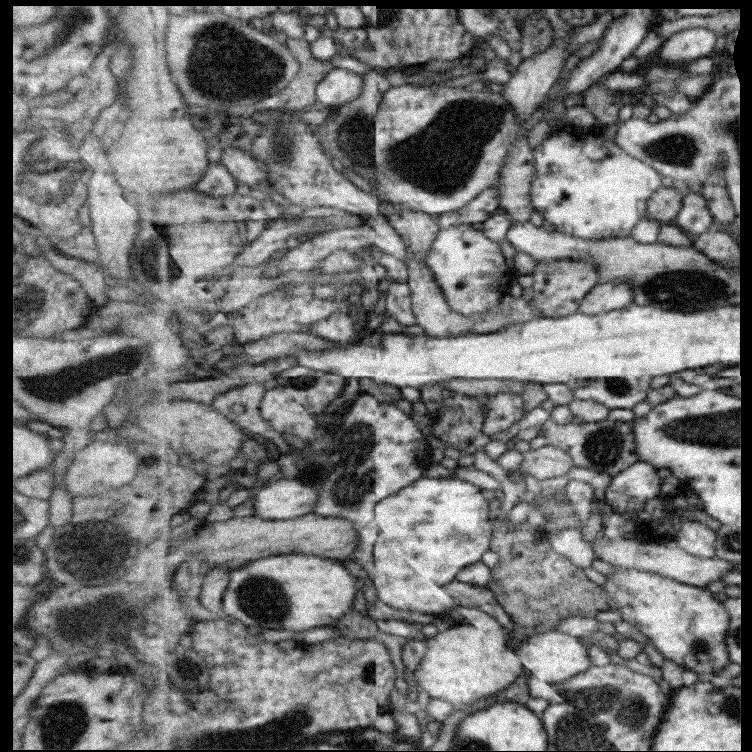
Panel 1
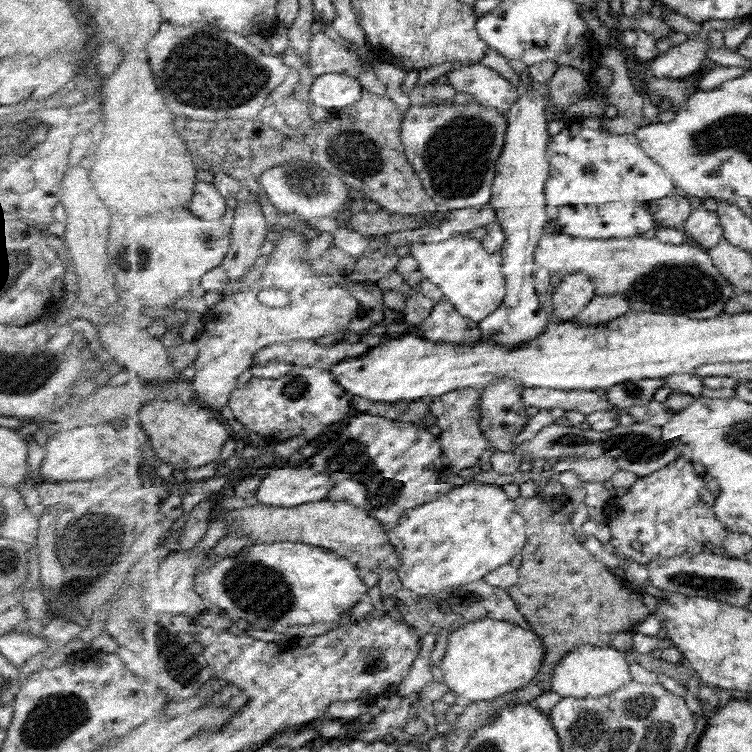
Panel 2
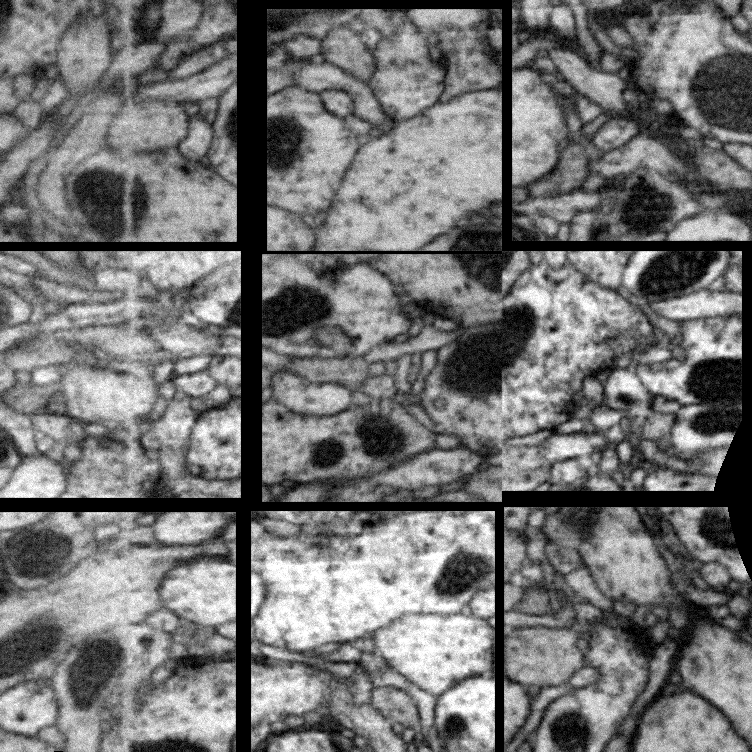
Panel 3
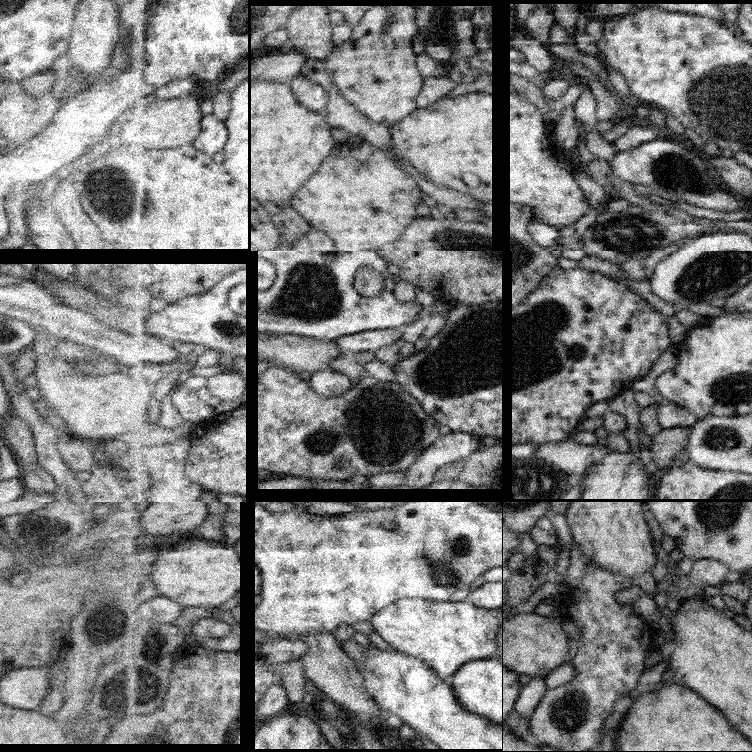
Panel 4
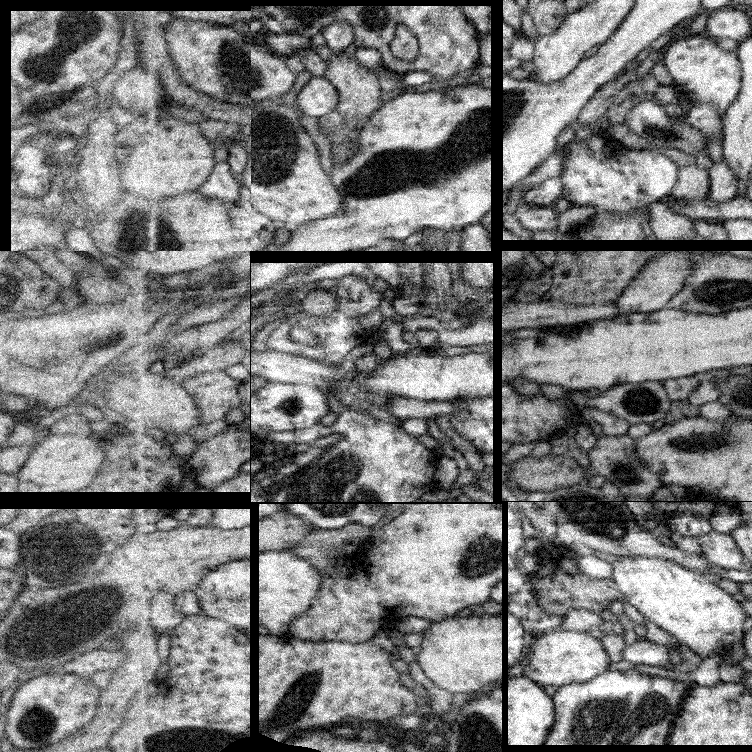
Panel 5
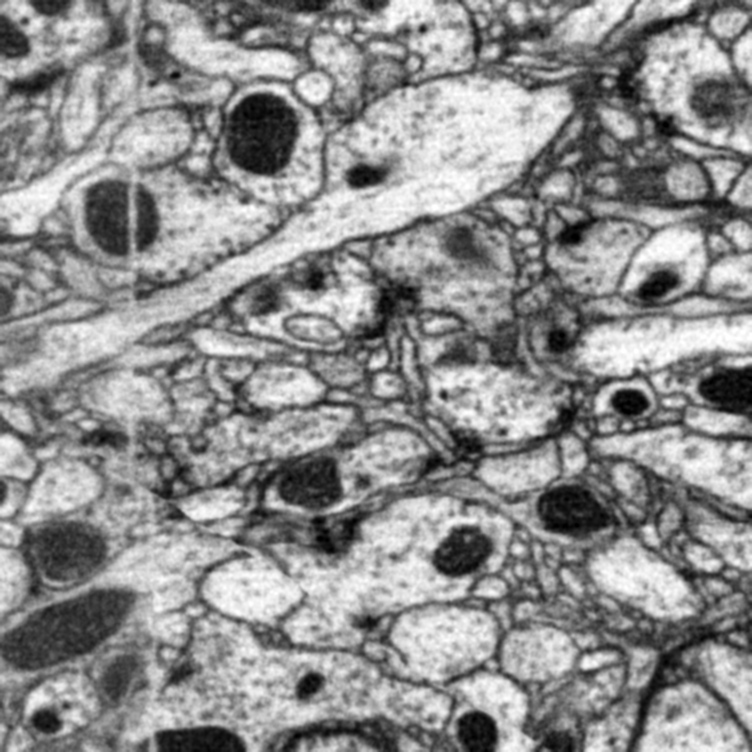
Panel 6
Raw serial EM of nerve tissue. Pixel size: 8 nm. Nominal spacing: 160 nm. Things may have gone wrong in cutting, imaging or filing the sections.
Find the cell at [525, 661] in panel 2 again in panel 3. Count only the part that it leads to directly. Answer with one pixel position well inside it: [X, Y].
[437, 653]

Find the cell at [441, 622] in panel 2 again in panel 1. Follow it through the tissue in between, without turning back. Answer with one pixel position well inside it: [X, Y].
[459, 593]

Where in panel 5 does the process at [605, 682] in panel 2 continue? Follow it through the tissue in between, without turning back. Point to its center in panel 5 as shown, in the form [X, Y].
[562, 658]

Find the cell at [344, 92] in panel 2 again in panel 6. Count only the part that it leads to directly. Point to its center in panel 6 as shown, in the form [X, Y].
[316, 88]

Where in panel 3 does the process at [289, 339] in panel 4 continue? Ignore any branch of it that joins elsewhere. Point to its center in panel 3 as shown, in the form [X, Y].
[351, 373]

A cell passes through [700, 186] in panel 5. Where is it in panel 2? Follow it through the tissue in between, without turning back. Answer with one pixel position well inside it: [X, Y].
[673, 211]

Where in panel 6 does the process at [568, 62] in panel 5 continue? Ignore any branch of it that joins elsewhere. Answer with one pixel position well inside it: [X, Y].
[590, 25]

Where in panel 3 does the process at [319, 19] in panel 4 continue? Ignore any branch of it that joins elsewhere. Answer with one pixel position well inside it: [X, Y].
[342, 48]

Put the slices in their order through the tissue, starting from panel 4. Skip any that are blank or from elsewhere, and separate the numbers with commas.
4, 3, 6, 5, 1, 2

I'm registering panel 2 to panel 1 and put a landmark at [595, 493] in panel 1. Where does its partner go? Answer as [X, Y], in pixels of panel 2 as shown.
[625, 503]

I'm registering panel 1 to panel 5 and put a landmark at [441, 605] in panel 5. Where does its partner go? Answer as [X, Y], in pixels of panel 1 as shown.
[430, 611]

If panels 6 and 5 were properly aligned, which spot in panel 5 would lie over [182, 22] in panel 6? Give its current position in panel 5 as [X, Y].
[202, 38]

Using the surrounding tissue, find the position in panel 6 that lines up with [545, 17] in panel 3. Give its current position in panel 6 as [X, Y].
[524, 22]

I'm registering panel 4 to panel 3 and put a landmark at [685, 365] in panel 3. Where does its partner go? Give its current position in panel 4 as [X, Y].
[706, 373]

